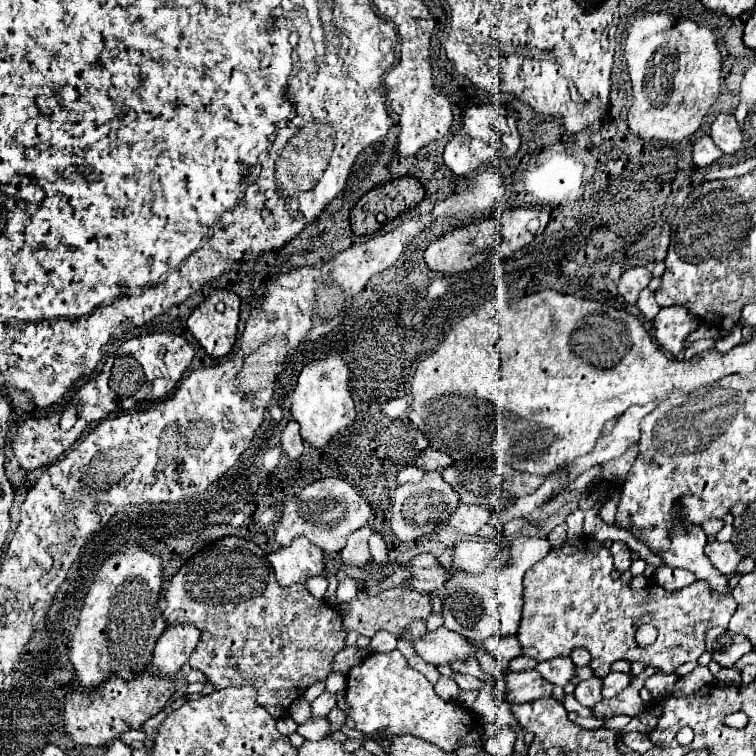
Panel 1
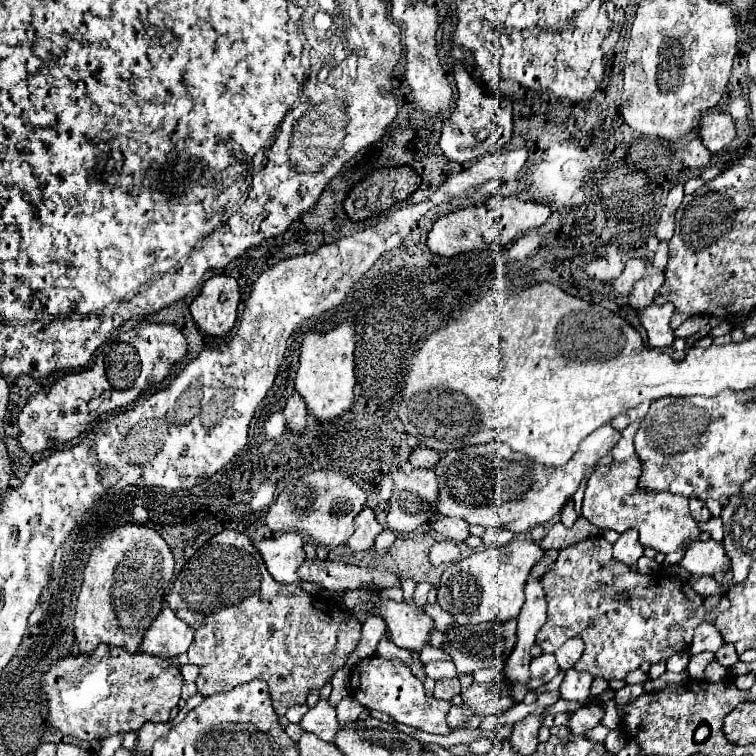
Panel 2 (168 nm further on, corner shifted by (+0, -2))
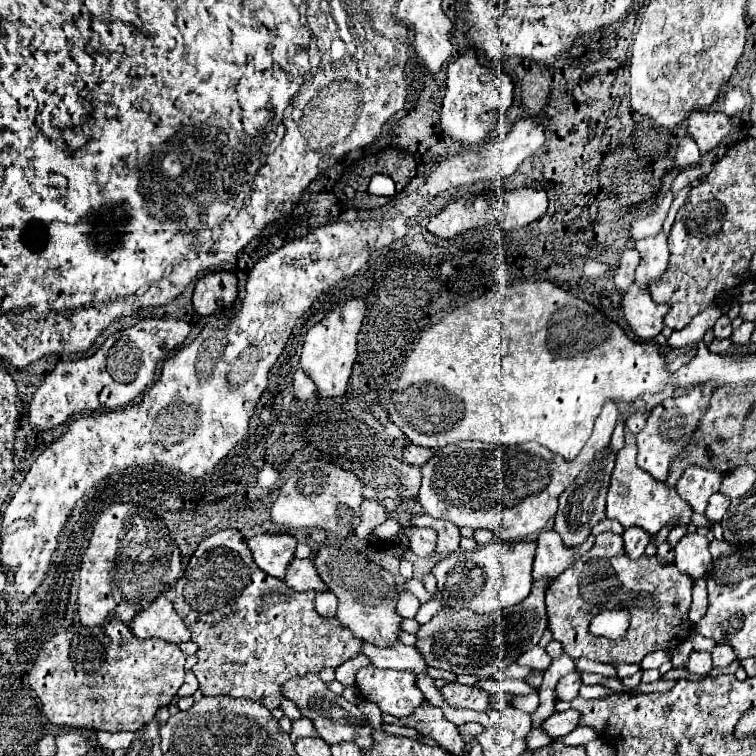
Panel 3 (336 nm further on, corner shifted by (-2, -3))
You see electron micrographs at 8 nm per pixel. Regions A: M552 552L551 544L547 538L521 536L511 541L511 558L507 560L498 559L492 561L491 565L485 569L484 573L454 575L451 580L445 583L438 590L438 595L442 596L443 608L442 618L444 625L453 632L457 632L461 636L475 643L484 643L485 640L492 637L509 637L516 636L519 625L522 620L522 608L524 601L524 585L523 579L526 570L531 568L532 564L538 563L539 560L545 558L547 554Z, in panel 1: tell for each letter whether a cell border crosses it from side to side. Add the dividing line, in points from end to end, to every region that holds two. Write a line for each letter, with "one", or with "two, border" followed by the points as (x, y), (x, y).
A: one

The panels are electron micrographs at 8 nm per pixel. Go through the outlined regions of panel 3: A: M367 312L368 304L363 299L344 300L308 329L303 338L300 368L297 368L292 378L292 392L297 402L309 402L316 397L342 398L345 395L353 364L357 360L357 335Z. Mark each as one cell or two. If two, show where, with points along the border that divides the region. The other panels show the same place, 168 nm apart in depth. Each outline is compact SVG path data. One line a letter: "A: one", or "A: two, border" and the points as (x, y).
A: two, border (301, 367), (312, 380), (317, 396)

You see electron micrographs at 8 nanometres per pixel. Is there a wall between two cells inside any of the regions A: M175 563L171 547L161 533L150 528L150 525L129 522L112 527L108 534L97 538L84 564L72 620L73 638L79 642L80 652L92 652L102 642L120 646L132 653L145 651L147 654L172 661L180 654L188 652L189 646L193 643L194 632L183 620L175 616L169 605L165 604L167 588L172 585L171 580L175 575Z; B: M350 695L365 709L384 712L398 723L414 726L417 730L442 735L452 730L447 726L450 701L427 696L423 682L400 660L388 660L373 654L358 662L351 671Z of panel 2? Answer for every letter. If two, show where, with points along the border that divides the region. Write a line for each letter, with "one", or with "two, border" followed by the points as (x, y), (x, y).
A: two, border (164, 603), (146, 628), (140, 641), (140, 650)
B: one

